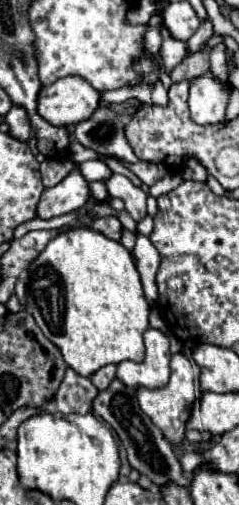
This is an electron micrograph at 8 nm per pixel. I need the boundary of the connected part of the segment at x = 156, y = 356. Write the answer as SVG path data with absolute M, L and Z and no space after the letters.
M149 328L145 334L145 360L143 362L121 362L117 366L117 378L137 390L137 388L163 388L169 382L169 340L161 330Z

